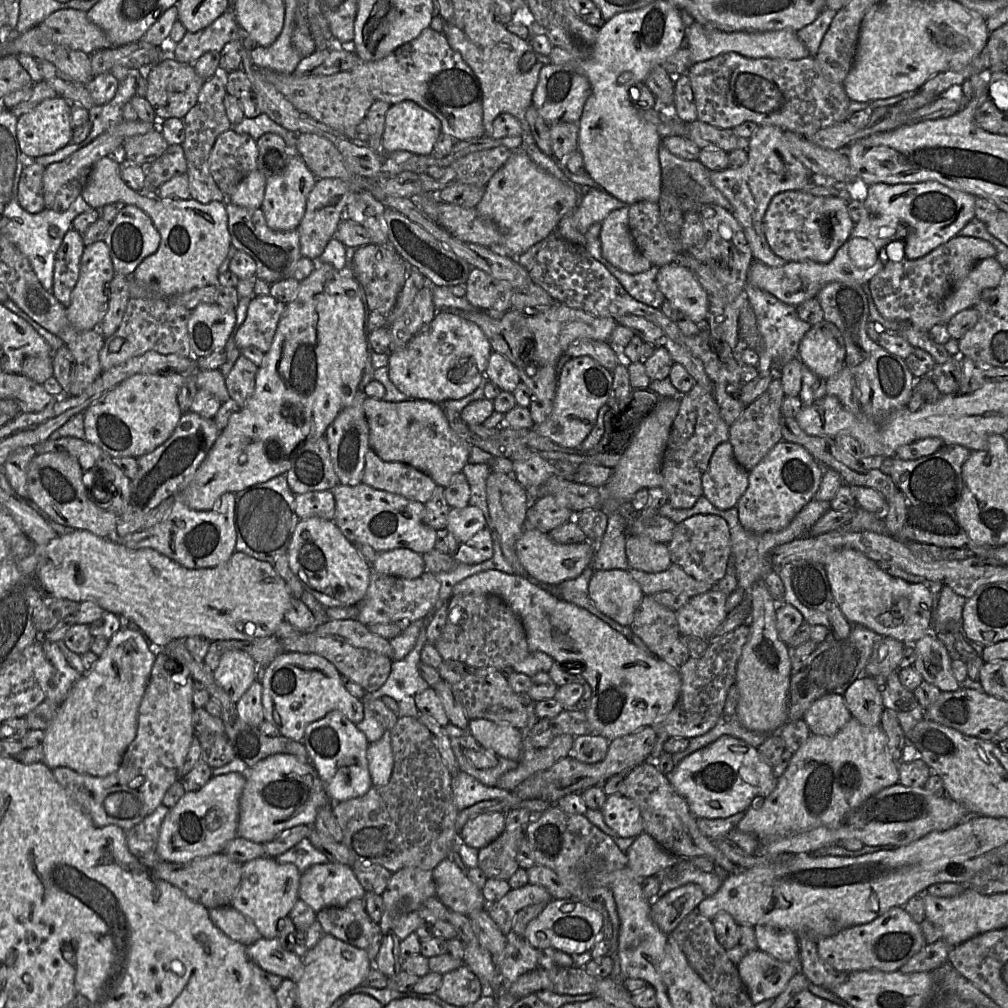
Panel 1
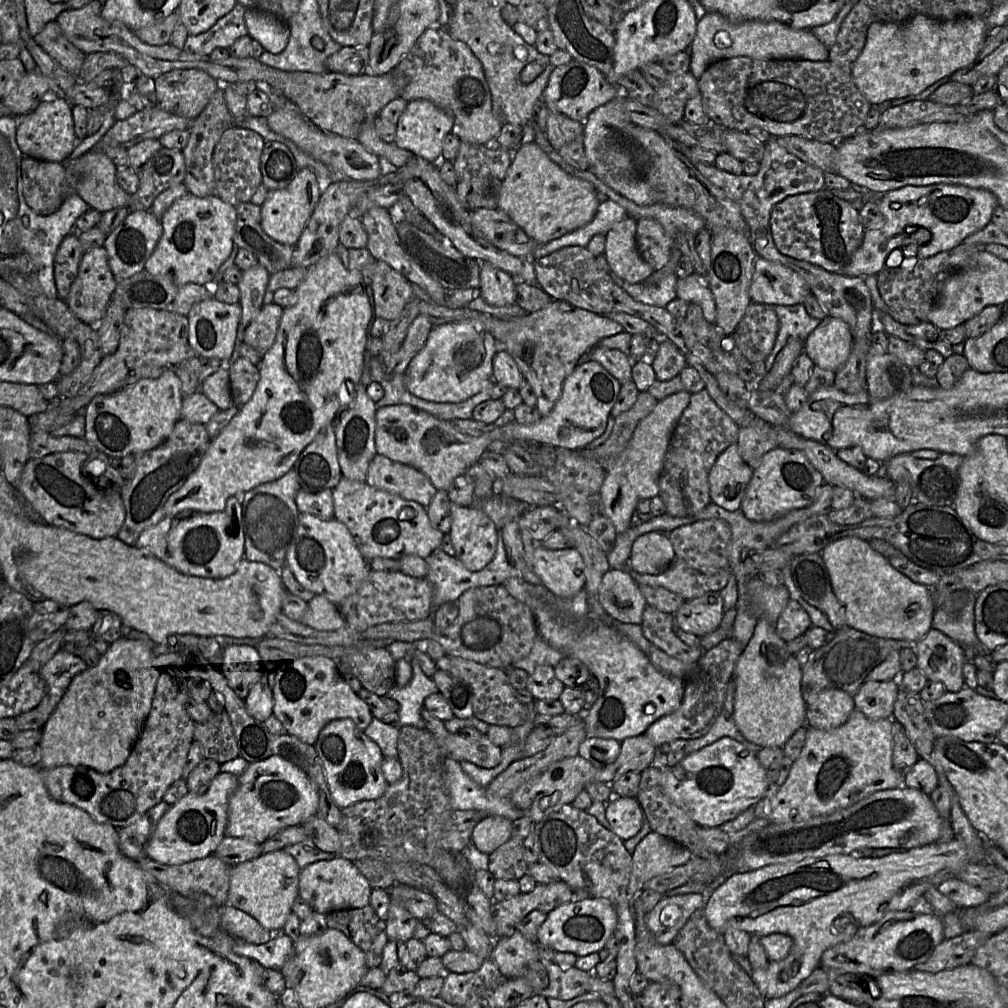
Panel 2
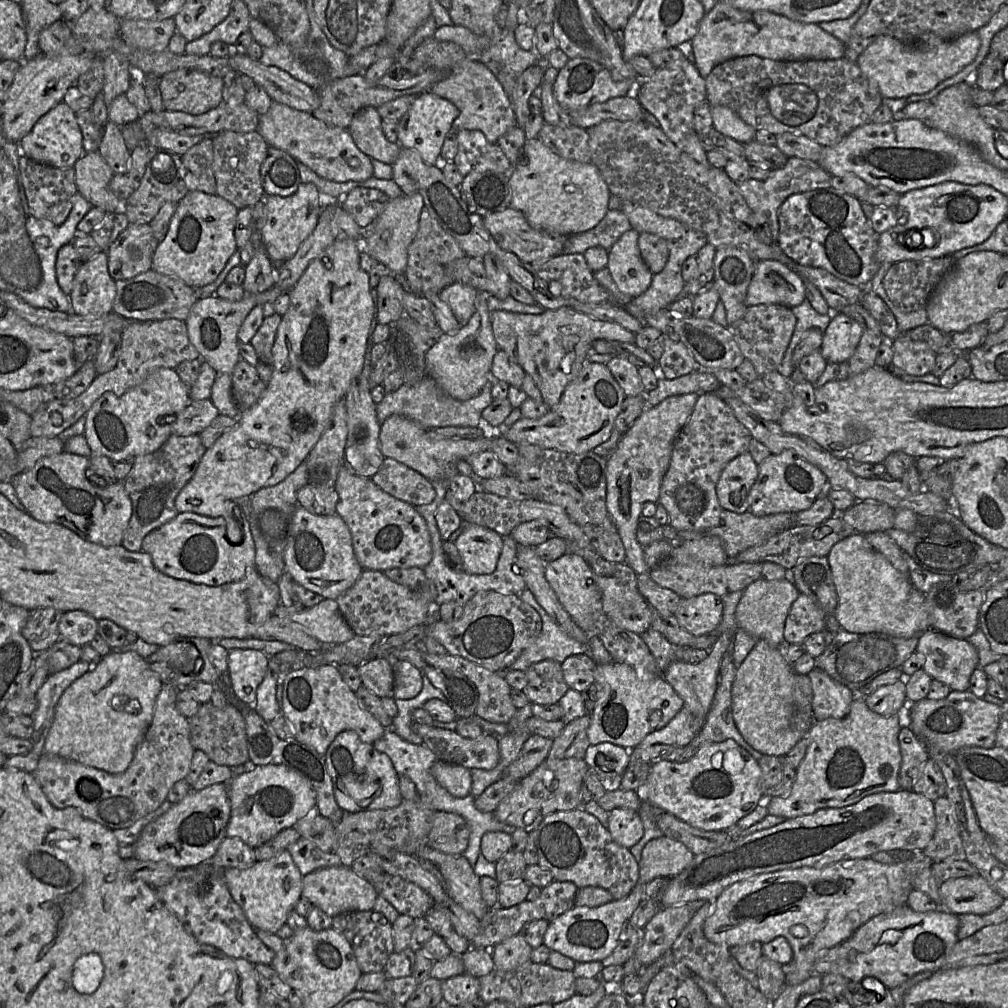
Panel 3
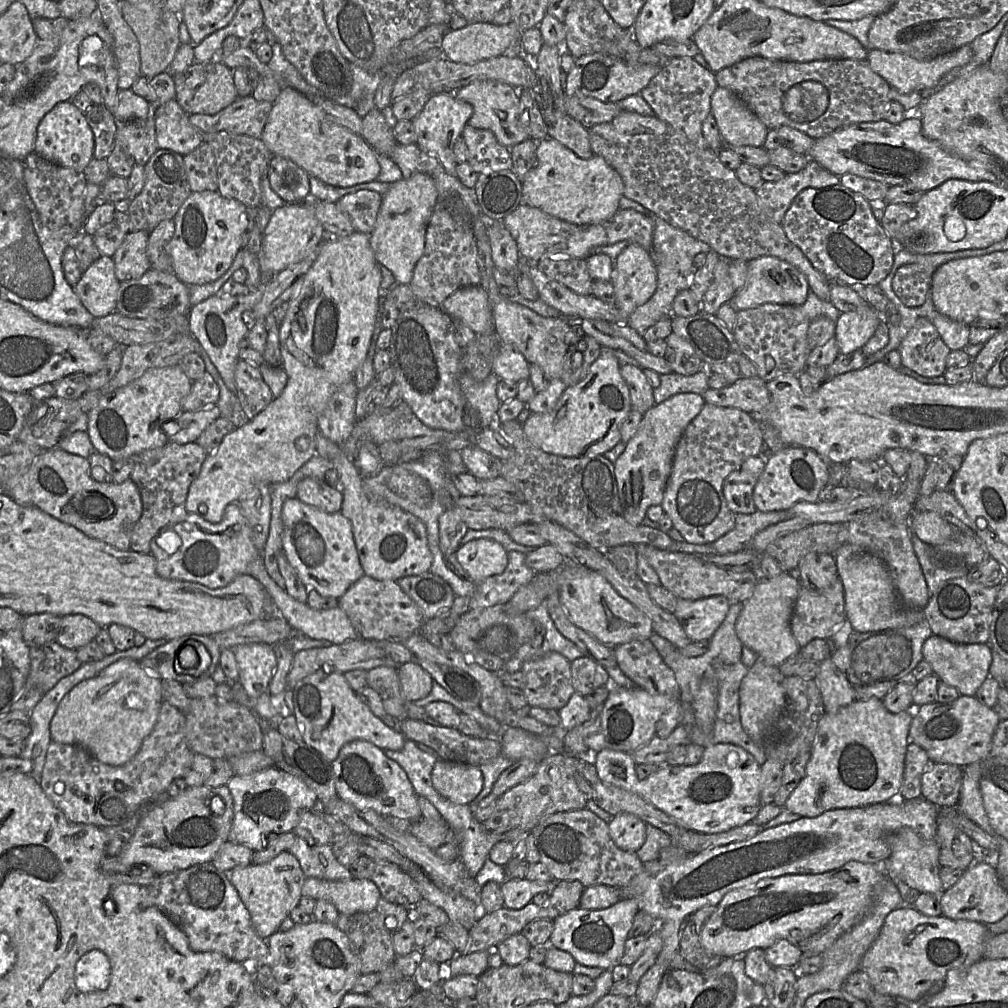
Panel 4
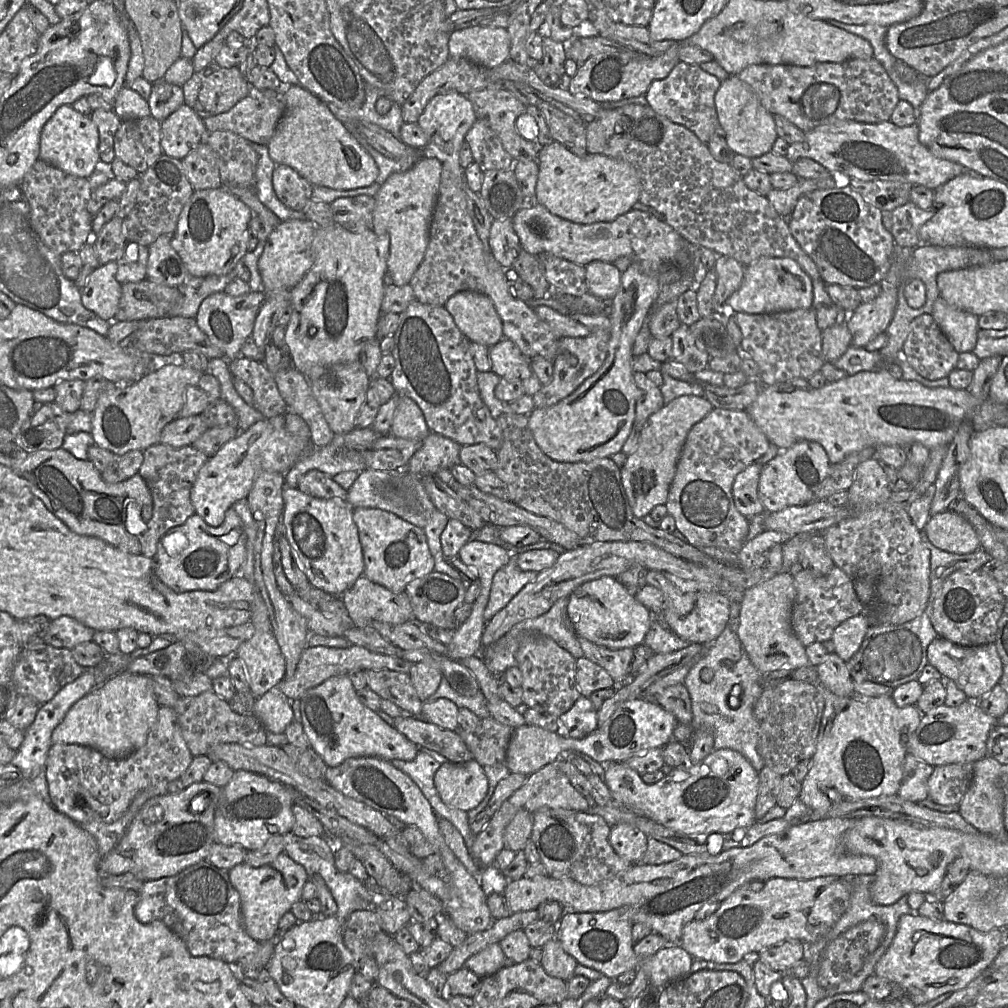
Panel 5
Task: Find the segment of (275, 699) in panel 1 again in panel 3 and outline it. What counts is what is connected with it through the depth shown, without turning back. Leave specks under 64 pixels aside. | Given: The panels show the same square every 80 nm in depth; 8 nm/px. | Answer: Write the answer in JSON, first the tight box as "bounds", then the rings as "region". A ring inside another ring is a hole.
{"bounds":[276,664,386,755],"region":[[[332,664],[292,671],[282,684],[279,683],[278,676],[276,698],[280,705],[280,712],[294,729],[295,738],[313,747],[320,755],[326,753],[336,736],[343,731],[352,730],[363,742],[373,744],[386,730],[359,703],[356,693],[344,682],[337,666]]]}

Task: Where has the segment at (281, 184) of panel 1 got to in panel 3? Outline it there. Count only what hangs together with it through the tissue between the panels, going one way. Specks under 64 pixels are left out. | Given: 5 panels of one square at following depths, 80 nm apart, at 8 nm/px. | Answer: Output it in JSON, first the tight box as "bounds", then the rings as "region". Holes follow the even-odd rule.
{"bounds":[262,183,326,267],"region":[[[301,183],[297,191],[288,197],[269,195],[266,197],[266,220],[262,228],[262,237],[267,254],[274,267],[290,260],[301,243],[315,229],[321,209],[326,199],[312,183]]]}

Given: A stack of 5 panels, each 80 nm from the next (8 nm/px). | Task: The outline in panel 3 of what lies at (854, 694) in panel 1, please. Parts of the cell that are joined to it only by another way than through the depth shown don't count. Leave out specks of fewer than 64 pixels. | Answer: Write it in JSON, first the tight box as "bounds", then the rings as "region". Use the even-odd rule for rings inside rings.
{"bounds":[864,679,907,716],"region":[[[905,679],[894,684],[884,685],[864,697],[868,708],[882,716],[897,715],[904,711],[907,701]]]}

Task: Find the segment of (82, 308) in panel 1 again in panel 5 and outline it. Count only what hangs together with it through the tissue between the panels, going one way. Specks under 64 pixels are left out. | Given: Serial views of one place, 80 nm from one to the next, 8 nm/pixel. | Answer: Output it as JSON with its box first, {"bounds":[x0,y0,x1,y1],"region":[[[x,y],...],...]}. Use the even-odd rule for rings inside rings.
{"bounds":[80,262,121,322],"region":[[[117,262],[99,265],[80,289],[85,308],[101,319],[112,322],[121,297],[121,284],[116,280]]]}

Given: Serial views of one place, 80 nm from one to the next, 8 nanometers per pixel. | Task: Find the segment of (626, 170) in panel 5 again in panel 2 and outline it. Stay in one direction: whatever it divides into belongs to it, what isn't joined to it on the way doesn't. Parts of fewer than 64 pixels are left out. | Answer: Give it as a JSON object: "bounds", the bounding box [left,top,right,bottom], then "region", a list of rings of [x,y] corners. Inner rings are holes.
{"bounds":[497,142,600,244],"region":[[[533,142],[512,152],[497,209],[504,211],[531,239],[545,244],[590,223],[600,204],[597,194],[591,183],[566,173]]]}

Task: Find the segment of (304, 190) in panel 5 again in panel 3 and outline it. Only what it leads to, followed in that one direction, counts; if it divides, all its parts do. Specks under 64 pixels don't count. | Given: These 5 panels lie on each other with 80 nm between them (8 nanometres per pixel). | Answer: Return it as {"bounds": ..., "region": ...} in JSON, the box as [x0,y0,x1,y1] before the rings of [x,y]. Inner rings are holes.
{"bounds":[260,147,302,197],"region":[[[268,147],[260,169],[264,194],[288,197],[302,183],[297,163],[285,151]]]}

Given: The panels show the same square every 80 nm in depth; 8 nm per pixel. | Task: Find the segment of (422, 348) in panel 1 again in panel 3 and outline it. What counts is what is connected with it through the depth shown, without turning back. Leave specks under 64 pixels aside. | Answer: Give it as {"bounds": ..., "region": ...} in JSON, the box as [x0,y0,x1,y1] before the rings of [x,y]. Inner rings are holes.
{"bounds":[425,292,499,401],"region":[[[479,292],[476,311],[469,321],[454,334],[443,333],[425,355],[430,377],[450,397],[466,401],[477,396],[491,379],[491,367],[499,348],[495,340],[491,311],[488,309],[488,293]]]}

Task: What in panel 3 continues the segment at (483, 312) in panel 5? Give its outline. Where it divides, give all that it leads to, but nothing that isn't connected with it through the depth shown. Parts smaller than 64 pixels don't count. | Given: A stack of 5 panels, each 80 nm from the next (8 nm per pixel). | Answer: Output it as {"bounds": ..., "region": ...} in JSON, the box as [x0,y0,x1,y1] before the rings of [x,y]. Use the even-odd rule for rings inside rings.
{"bounds":[439,283,479,325],"region":[[[453,283],[439,293],[440,299],[451,309],[461,325],[465,325],[476,311],[479,292],[468,285]]]}

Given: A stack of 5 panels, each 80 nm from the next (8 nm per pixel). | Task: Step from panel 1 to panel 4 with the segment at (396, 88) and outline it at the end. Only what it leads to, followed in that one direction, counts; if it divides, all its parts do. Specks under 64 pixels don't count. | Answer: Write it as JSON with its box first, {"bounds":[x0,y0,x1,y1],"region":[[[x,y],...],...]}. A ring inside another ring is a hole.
{"bounds":[452,80,529,149],"region":[[[479,80],[460,87],[452,94],[472,105],[473,113],[467,125],[491,131],[502,146],[510,149],[529,139],[526,127],[522,124],[522,107],[515,88],[499,81]]]}

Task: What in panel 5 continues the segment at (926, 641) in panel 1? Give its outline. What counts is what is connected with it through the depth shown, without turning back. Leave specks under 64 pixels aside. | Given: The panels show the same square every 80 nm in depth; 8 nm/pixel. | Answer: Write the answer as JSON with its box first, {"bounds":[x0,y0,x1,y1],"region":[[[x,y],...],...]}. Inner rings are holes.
{"bounds":[927,636,1003,700],"region":[[[937,636],[927,648],[928,664],[934,666],[942,678],[953,680],[968,699],[979,700],[997,685],[1003,674],[1003,662],[994,643],[981,646],[960,646]]]}

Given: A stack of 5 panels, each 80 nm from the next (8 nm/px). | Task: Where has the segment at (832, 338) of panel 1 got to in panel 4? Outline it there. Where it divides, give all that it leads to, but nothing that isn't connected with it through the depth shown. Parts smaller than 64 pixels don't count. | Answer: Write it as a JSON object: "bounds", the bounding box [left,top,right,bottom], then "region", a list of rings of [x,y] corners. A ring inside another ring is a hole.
{"bounds":[834,308,881,354],"region":[[[873,308],[862,312],[841,313],[836,321],[834,338],[840,354],[861,349],[874,335],[881,315]]]}

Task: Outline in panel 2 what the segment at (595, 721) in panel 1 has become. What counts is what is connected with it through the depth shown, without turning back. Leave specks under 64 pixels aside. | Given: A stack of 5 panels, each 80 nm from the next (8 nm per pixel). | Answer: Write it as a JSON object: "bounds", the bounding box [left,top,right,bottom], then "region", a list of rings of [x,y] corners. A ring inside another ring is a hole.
{"bounds":[502,576,684,742],"region":[[[520,576],[507,579],[502,586],[512,597],[529,607],[539,637],[560,651],[564,658],[580,660],[597,680],[598,696],[589,711],[583,714],[587,737],[622,742],[644,734],[652,723],[680,707],[684,681],[658,671],[646,655],[614,627],[595,620],[579,623],[562,620],[542,599],[530,593],[529,587],[534,585]]]}

